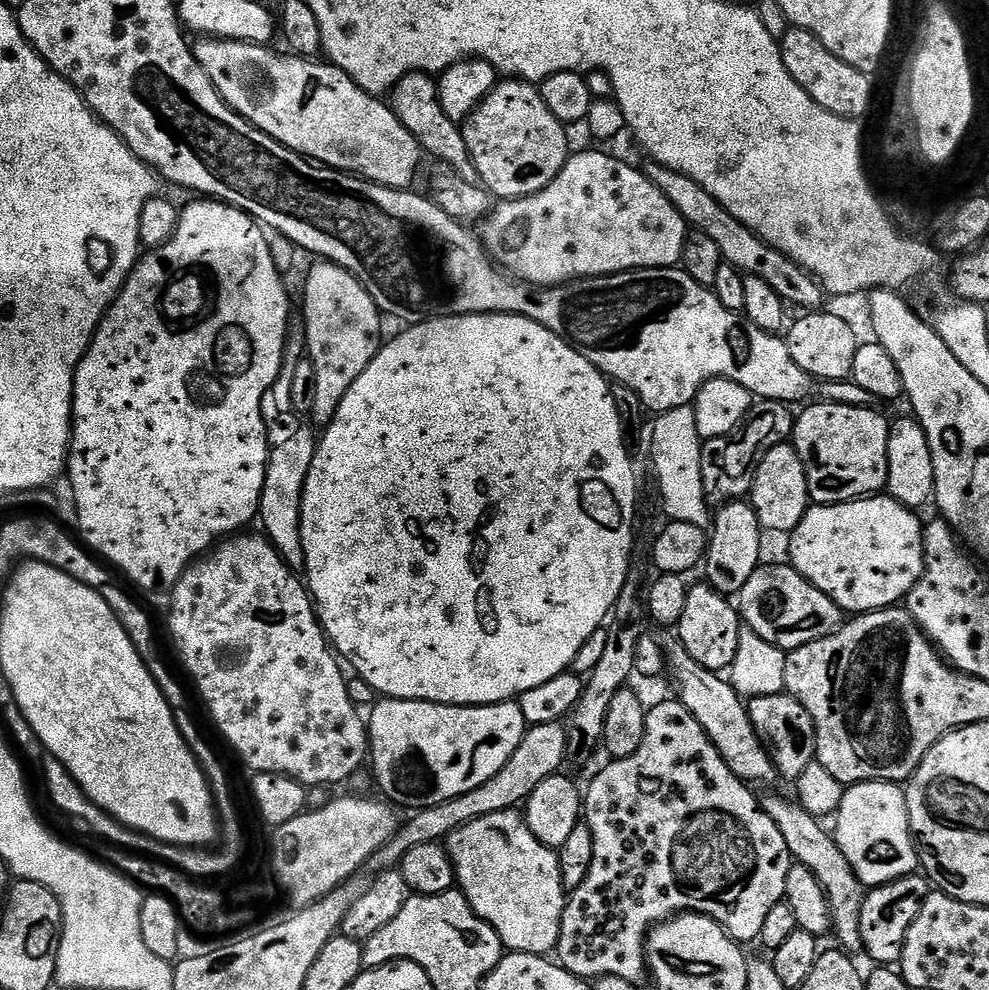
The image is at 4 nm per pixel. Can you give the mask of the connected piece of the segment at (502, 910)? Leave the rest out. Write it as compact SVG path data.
M516 810L486 814L486 818L478 818L456 829L447 837L446 847L456 871L459 891L463 892L480 919L496 931L498 938L502 938L505 949L508 952L547 957L560 940L566 903L564 876L560 873L559 855L530 834L523 815Z

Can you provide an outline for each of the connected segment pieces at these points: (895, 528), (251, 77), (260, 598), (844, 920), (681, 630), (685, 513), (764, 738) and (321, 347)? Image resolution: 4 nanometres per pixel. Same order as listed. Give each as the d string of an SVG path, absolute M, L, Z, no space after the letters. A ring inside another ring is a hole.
M877 494L875 496L866 496L863 500L847 500L844 504L818 504L809 507L808 513L798 522L798 526L787 537L788 556L793 568L807 578L822 594L826 594L833 600L838 607L843 608L848 614L863 614L866 612L878 612L882 608L890 608L899 605L907 597L908 592L924 576L924 524L915 516L913 509L906 504L899 504L895 498L887 494Z
M204 38L199 41L200 45L195 45L194 51L196 53L196 61L199 62L199 64L202 66L202 70L205 72L205 74L210 78L210 82L214 82L214 86L218 90L218 94L222 97L223 100L226 101L228 104L228 107L232 109L233 112L236 113L237 116L240 116L245 120L246 123L252 125L252 127L257 128L260 132L264 132L266 135L268 135L270 138L274 138L279 142L280 144L285 144L291 152L296 152L300 156L303 156L325 168L334 168L337 172L346 172L350 176L359 176L362 180L369 180L371 184L381 184L384 188L397 188L399 190L408 190L413 187L412 184L416 180L416 171L420 168L420 156L422 157L422 149L420 147L420 144L418 141L414 138L412 134L410 134L410 130L406 130L406 126L402 126L402 122L399 120L399 118L396 116L396 113L392 111L391 107L387 103L384 104L382 101L383 99L375 98L373 95L370 95L369 93L364 92L361 90L359 86L356 85L356 83L349 78L345 72L342 71L342 69L336 67L334 64L330 62L323 62L324 64L316 64L320 62L313 62L311 59L308 58L297 58L295 55L288 54L288 57L283 60L280 56L275 56L274 53L271 51L273 50L271 47L268 46L261 46L259 44L242 44L238 42L237 40L214 40L211 38Z
M236 534L223 542L217 543L207 554L199 557L189 564L188 569L181 574L180 581L170 589L172 596L172 613L168 616L168 628L172 631L172 640L176 643L176 652L184 663L186 671L192 675L216 728L228 739L228 744L240 755L240 760L246 767L252 768L253 773L273 772L288 776L299 784L311 786L311 784L340 784L351 781L352 775L365 767L370 756L368 747L368 729L365 717L360 717L361 709L352 703L350 694L347 693L348 680L344 676L345 669L333 651L324 635L324 629L320 627L320 619L316 617L316 610L312 603L312 597L306 587L305 581L300 580L293 569L282 562L282 558L274 550L274 546L268 541L267 536L244 536L248 534Z
M780 796L763 797L762 807L764 813L782 830L782 838L786 838L786 846L790 850L795 863L806 866L818 878L822 890L828 899L828 905L832 911L831 931L836 932L836 940L841 949L849 954L859 953L863 949L862 944L862 904L866 895L866 889L858 874L846 862L846 854L838 846L835 835L823 828L817 817L811 816L799 803L783 800Z
M707 582L693 583L686 594L686 610L678 625L678 635L682 646L706 670L727 673L734 658L738 658L738 638L742 621L737 605L729 597L714 590Z
M678 406L678 410L666 410L653 420L656 421L650 424L650 452L652 448L652 464L656 467L656 480L660 483L660 496L664 499L667 519L707 529L710 505L702 486L702 441L698 434L696 409Z
M787 691L769 696L754 696L747 701L748 717L772 759L775 773L784 780L795 782L800 779L806 766L814 763L816 758L816 731L810 714L806 714L806 706L789 696Z
M316 262L304 280L302 315L304 332L308 335L306 356L312 361L314 370L318 370L310 419L313 425L327 426L350 386L354 386L358 374L362 374L380 353L382 313L374 298L370 298L366 286L362 286L354 274L337 264Z

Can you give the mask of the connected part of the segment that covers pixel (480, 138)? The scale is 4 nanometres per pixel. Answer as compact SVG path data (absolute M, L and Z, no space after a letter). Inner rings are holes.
M500 82L462 126L479 183L497 201L522 200L550 186L566 166L569 129L550 114L539 87Z

